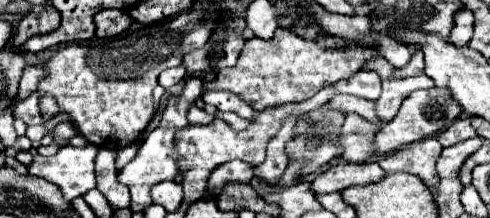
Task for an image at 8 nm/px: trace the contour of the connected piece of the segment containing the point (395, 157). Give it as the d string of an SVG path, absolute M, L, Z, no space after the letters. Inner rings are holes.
M426 138L418 144L406 144L406 148L400 148L392 154L386 154L378 160L380 168L386 174L394 172L408 172L416 174L424 180L428 188L438 186L438 172L436 172L436 160L442 152L442 146L438 144L438 138Z

